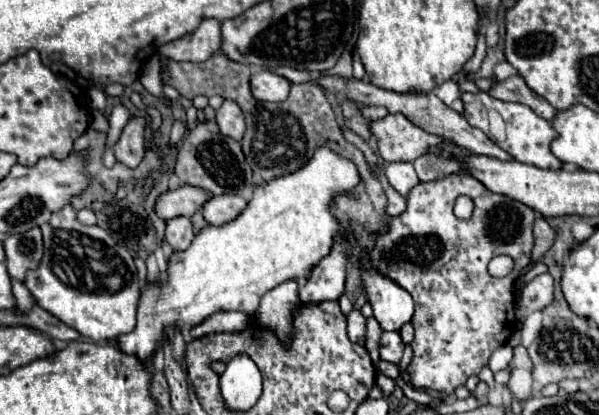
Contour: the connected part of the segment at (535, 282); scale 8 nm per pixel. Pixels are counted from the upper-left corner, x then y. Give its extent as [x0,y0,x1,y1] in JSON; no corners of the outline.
[518,273,554,321]

